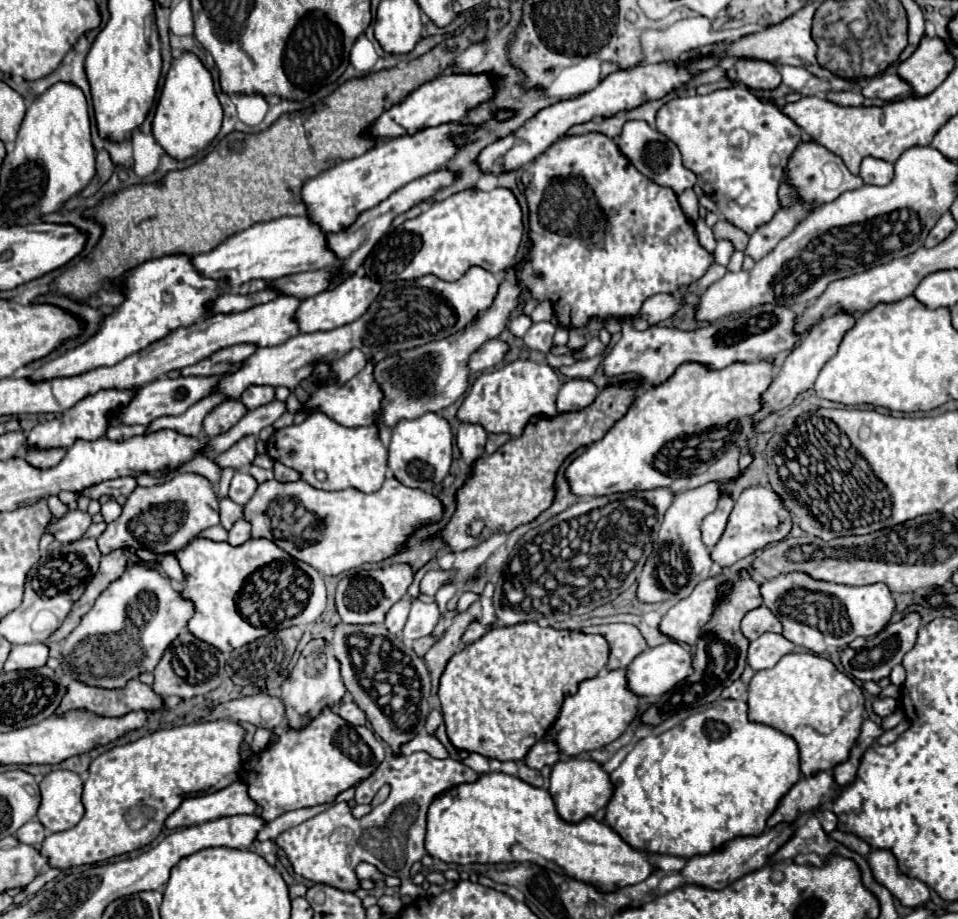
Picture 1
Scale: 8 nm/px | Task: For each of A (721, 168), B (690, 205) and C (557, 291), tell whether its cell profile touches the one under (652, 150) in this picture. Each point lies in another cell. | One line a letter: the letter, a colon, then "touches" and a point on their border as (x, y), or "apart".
A: touches (680, 152)
B: touches (685, 190)
C: touches (643, 173)

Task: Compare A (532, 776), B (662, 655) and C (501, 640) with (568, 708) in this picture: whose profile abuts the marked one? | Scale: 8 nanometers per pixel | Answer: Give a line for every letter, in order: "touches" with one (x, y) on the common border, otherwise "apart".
A: apart
B: touches (629, 688)
C: touches (571, 695)

